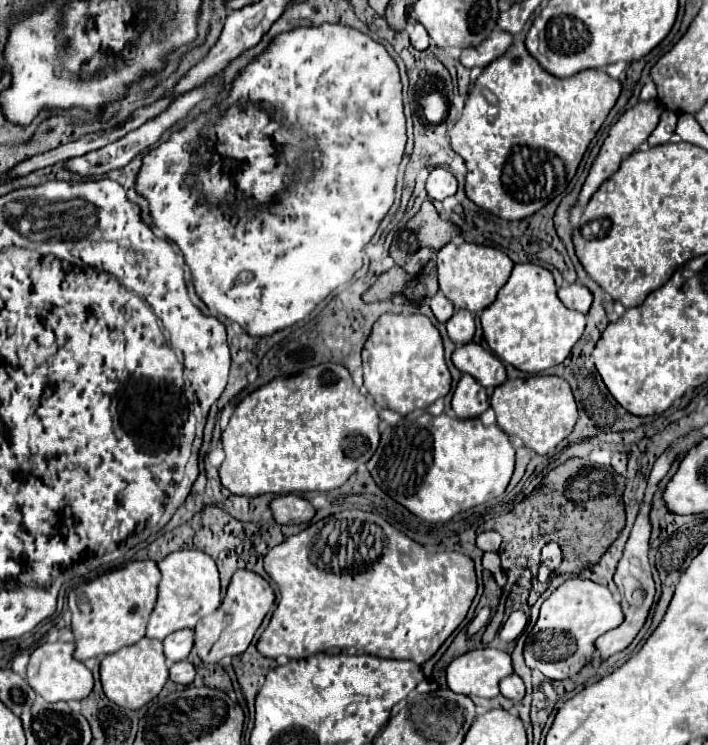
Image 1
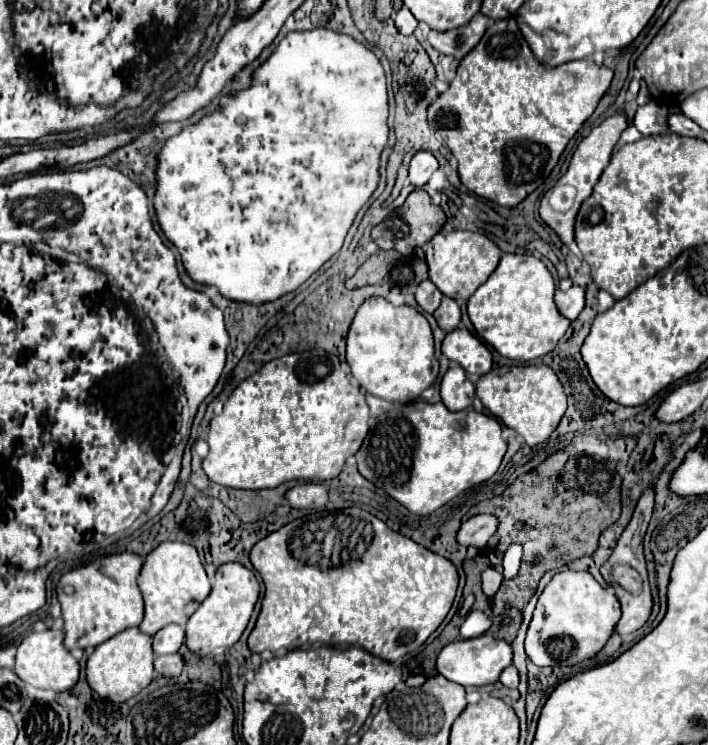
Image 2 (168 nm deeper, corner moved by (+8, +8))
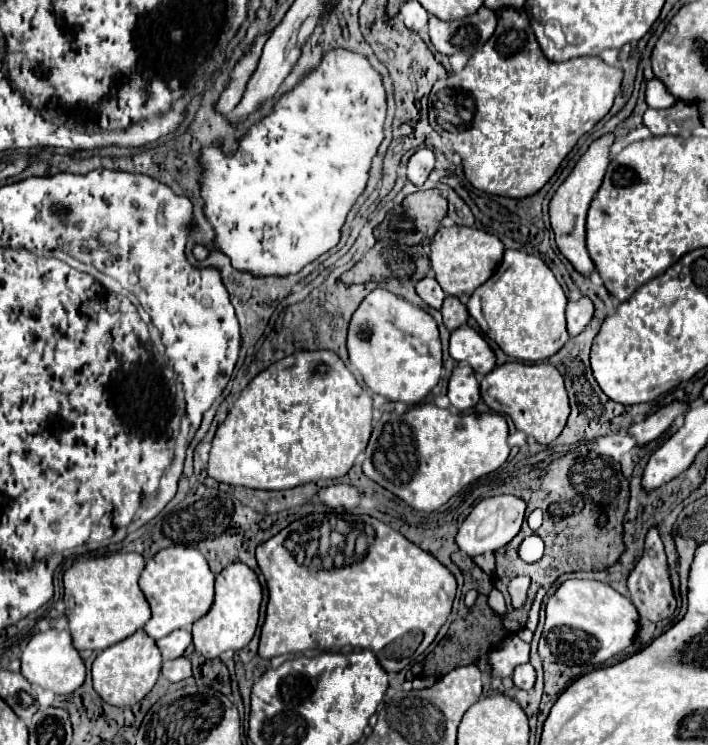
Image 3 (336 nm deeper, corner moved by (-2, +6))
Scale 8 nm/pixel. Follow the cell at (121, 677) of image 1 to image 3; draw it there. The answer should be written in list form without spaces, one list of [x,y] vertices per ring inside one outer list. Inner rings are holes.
[[[143,629],[131,637],[103,649],[93,661],[93,687],[103,701],[109,705],[135,705],[139,703],[157,683],[161,673],[161,653],[155,639],[151,639]]]

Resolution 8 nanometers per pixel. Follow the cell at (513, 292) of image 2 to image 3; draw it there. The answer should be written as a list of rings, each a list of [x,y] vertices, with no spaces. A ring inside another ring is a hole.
[[[507,249],[495,275],[471,295],[467,309],[481,331],[507,355],[525,361],[541,361],[555,355],[569,339],[565,303],[567,297],[543,259]]]

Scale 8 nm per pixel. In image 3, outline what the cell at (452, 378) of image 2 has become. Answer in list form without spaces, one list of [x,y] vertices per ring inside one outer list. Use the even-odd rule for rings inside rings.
[[[457,365],[453,369],[453,375],[449,379],[449,393],[447,393],[451,405],[457,411],[467,411],[477,405],[479,401],[479,383],[471,371],[469,365]]]

